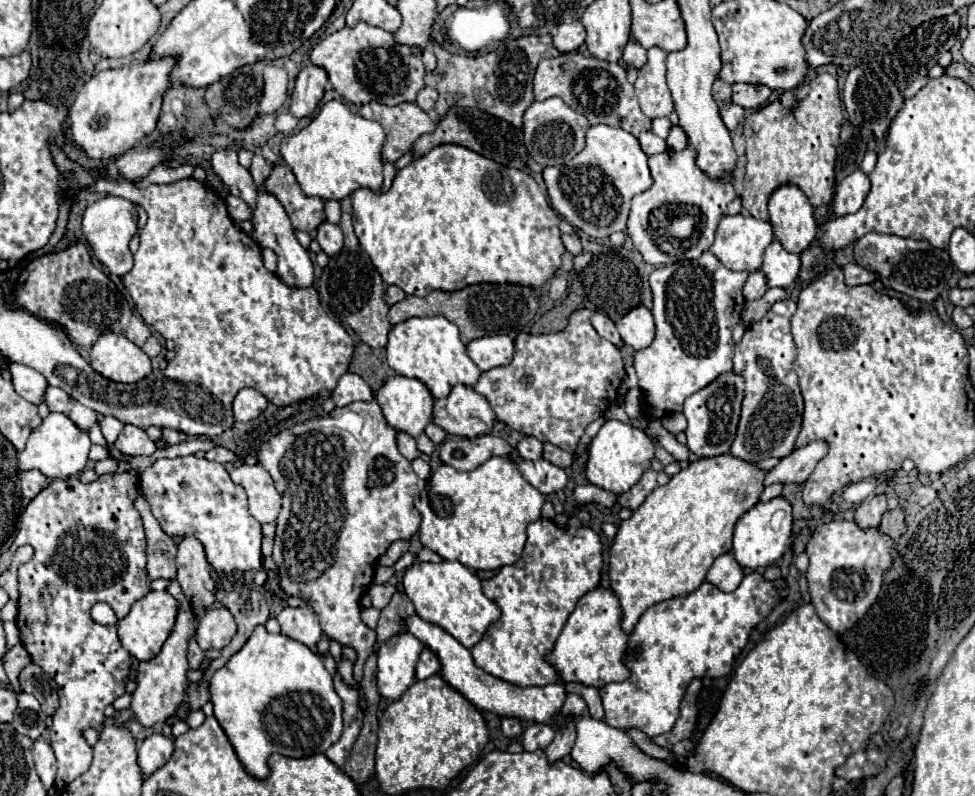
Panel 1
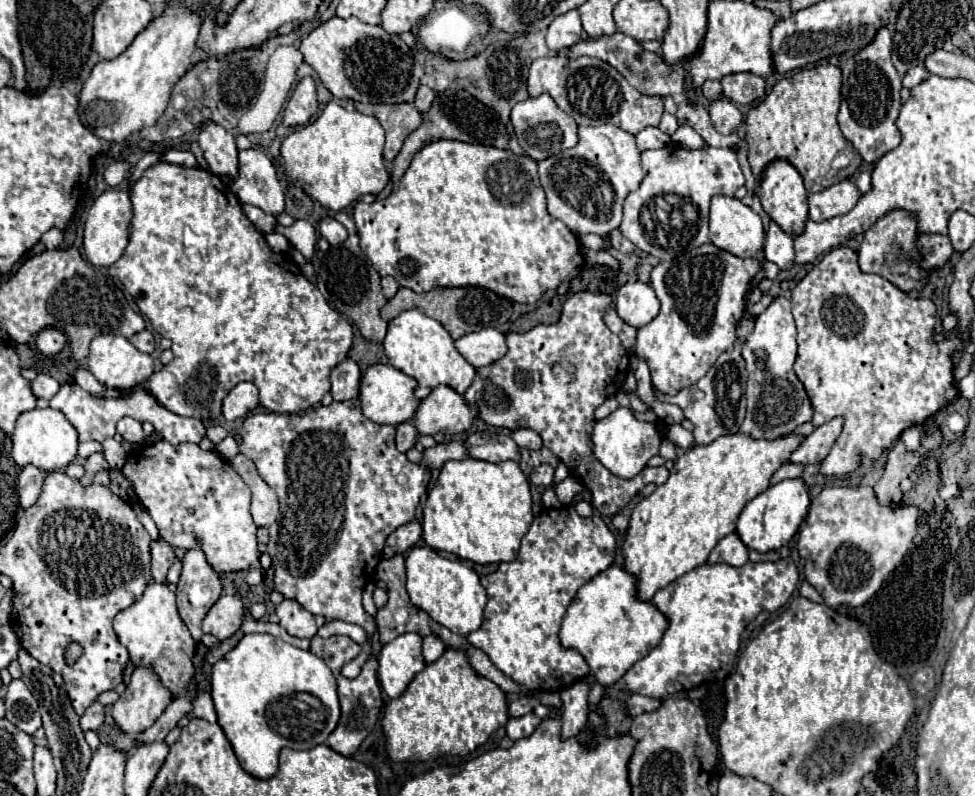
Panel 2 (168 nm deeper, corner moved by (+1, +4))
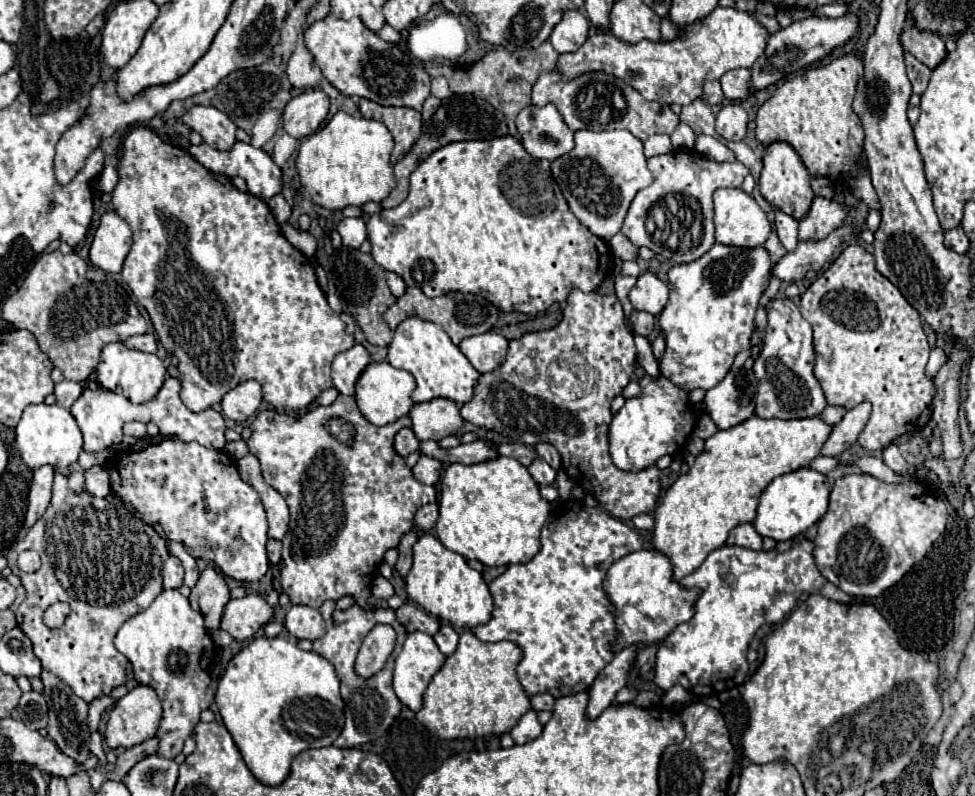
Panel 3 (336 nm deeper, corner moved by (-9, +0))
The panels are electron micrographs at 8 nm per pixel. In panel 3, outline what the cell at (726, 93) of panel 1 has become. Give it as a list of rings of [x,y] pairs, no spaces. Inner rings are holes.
[[[706,81],[706,85],[704,85],[704,93],[702,93],[702,99],[704,99],[708,105],[718,105],[718,103],[722,103],[724,93],[722,93],[720,83],[718,83],[718,81]]]

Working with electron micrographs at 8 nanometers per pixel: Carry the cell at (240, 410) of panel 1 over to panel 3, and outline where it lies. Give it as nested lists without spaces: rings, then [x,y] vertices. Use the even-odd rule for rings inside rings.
[[[244,381],[230,389],[226,397],[222,397],[222,413],[230,417],[232,421],[246,421],[250,415],[254,415],[262,405],[262,391],[256,381]]]

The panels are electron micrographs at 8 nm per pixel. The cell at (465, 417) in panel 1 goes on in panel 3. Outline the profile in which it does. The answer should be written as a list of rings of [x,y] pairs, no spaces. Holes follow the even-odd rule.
[[[432,399],[426,403],[414,403],[410,413],[412,431],[420,441],[440,441],[462,427],[460,407],[450,399]]]

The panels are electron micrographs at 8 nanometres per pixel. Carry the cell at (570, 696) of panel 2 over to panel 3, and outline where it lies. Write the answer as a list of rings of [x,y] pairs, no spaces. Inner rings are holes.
[[[622,649],[622,653],[616,653],[612,663],[608,663],[604,671],[596,677],[594,685],[590,687],[590,701],[586,707],[586,713],[590,719],[596,719],[608,705],[612,705],[612,701],[616,699],[616,693],[628,681],[636,655],[638,655],[638,649]]]

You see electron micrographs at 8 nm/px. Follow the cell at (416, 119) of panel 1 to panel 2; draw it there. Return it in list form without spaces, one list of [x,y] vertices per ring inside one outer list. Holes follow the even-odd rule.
[[[356,103],[360,113],[372,115],[380,121],[386,131],[386,145],[384,145],[384,161],[390,163],[402,149],[404,139],[422,125],[422,113],[412,103],[398,103],[398,105],[366,105]]]

